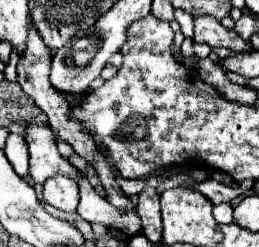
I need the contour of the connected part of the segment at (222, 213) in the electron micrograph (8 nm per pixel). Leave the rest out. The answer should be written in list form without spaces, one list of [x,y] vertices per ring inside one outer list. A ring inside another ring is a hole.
[[[217,204],[213,208],[213,218],[217,220],[217,224],[229,224],[233,220],[233,208],[231,208],[231,204]]]

